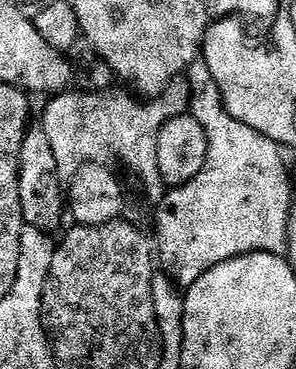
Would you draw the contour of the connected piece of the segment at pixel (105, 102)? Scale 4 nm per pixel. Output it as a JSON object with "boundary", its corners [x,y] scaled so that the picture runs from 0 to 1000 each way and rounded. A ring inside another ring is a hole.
{"boundary":[[[588,217],[551,255],[514,271],[466,271],[446,252],[247,252],[209,249],[169,263],[132,331],[135,350],[159,358],[159,379],[172,379],[196,472],[243,477],[270,450],[368,444],[392,417],[409,417],[412,444],[490,501],[517,553],[544,550],[564,507],[551,466],[537,466],[537,358],[564,325],[591,325],[591,314],[618,314],[635,301],[635,220]]]}

